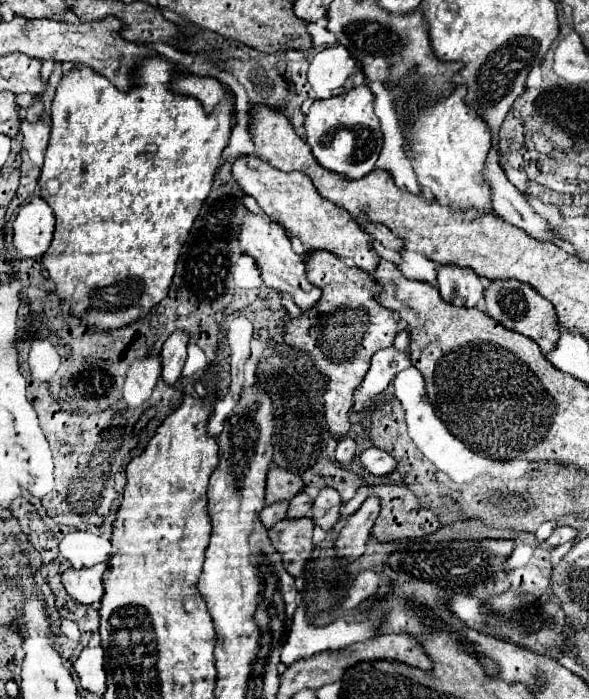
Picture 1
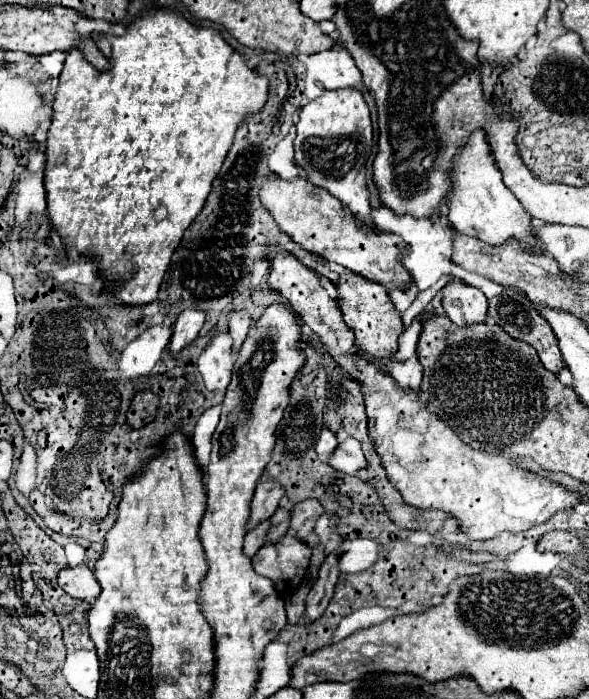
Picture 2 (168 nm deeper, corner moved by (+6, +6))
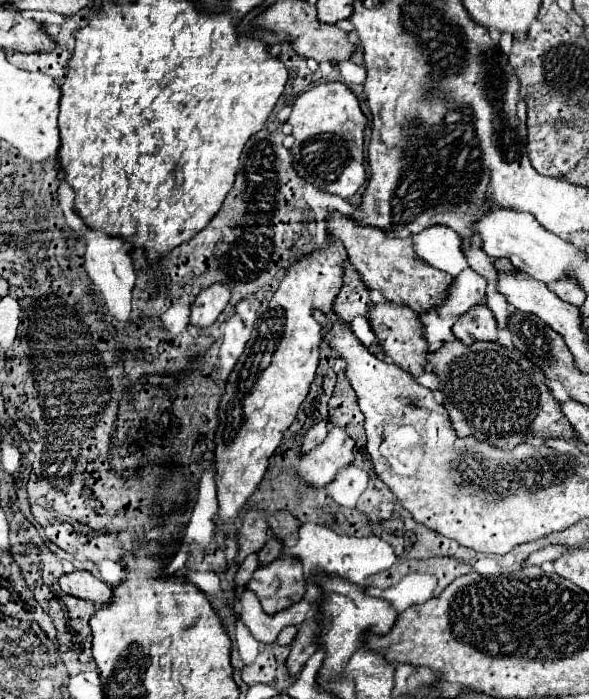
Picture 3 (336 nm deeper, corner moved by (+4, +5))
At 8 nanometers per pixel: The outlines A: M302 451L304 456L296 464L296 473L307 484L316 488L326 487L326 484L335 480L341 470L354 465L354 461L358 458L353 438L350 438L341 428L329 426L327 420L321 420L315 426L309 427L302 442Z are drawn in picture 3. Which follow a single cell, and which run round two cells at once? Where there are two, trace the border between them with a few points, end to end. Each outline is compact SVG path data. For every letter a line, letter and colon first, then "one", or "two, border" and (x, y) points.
A: two, border (329, 426), (324, 439), (304, 453)

